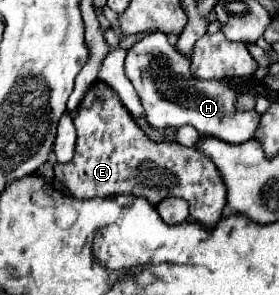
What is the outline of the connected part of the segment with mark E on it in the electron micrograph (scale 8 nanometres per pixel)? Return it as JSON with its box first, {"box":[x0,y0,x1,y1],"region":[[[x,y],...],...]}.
{"box":[54,82,226,228],"region":[[[96,82],[86,92],[74,118],[74,126],[78,132],[74,158],[66,164],[54,164],[56,178],[64,182],[70,196],[84,200],[132,194],[144,196],[150,204],[158,204],[170,196],[180,196],[190,204],[190,216],[204,228],[214,228],[222,218],[226,186],[212,160],[196,148],[176,142],[158,144],[150,140],[108,84]]]}

